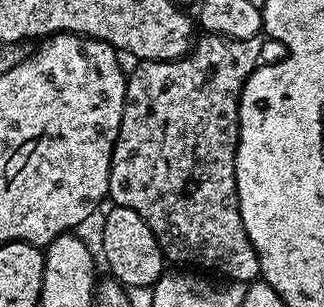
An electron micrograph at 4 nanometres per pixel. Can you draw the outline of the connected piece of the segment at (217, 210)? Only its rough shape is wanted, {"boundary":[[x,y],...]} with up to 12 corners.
{"boundary":[[260,42],[127,72],[108,199],[172,265],[261,278],[236,192]]}

